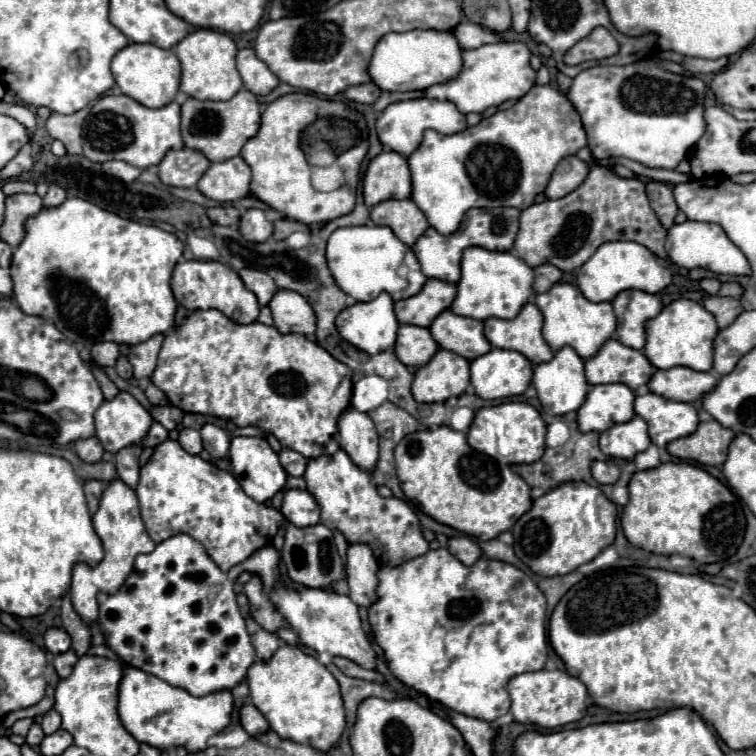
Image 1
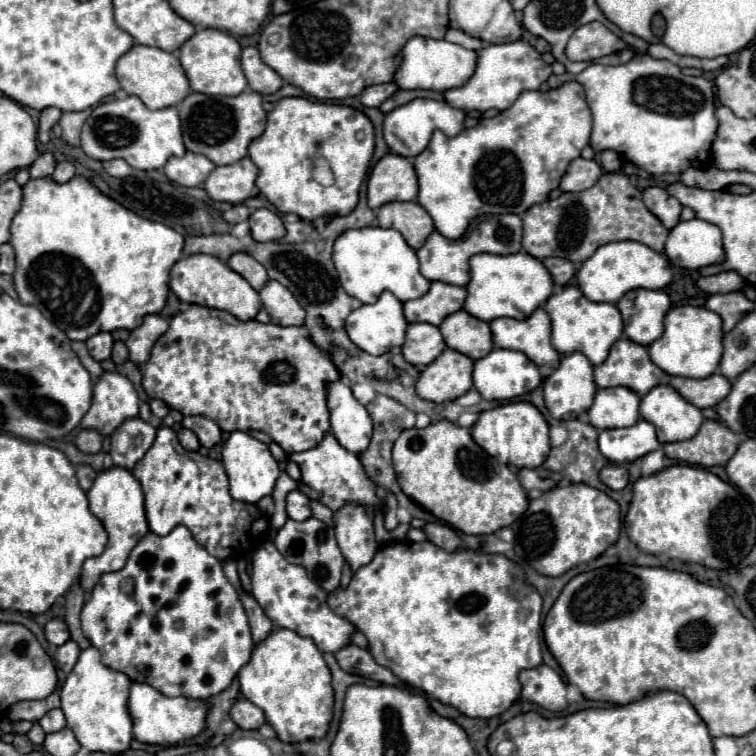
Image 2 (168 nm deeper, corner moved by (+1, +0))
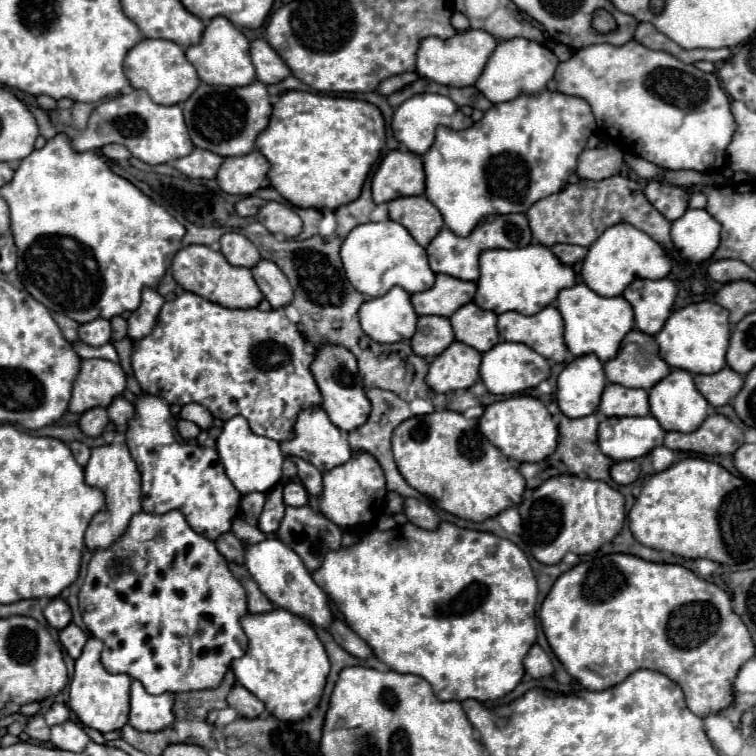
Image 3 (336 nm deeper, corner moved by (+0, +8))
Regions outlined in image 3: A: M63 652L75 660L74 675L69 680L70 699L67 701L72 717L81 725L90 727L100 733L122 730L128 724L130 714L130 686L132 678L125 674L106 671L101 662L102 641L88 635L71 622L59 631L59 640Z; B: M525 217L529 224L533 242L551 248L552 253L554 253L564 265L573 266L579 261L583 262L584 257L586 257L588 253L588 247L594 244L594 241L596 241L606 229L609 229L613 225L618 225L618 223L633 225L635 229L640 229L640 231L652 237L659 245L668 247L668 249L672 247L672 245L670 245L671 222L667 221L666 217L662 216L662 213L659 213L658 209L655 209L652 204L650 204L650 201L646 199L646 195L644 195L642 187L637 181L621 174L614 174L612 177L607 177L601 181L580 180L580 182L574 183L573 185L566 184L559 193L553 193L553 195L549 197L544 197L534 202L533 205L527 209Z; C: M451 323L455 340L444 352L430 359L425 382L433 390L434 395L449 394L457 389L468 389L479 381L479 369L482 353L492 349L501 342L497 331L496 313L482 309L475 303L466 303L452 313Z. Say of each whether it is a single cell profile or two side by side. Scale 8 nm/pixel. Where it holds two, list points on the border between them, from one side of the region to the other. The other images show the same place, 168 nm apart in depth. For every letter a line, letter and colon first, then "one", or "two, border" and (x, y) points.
A: two, border (89, 635), (81, 648), (81, 653), (75, 660)
B: two, border (551, 248), (557, 243), (577, 244), (587, 248)
C: two, border (455, 340), (464, 342), (481, 353)

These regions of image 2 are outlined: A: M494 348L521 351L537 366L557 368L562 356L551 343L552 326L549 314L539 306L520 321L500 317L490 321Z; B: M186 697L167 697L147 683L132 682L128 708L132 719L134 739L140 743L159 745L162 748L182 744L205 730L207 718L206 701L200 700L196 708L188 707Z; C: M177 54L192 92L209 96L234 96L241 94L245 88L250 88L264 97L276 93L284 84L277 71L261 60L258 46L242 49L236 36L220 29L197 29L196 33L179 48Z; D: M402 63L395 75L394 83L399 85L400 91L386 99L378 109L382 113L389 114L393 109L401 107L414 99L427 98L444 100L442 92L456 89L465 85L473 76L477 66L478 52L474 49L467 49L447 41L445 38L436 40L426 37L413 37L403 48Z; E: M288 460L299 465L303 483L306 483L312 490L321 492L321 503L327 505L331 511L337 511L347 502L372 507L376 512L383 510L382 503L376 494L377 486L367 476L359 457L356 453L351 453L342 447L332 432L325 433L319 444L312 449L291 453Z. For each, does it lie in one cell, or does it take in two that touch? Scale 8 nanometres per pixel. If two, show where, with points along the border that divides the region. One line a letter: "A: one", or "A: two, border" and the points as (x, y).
A: one
B: one
C: two, border (242, 49), (240, 65), (248, 87)
D: two, border (400, 89), (423, 88), (441, 92)
E: one

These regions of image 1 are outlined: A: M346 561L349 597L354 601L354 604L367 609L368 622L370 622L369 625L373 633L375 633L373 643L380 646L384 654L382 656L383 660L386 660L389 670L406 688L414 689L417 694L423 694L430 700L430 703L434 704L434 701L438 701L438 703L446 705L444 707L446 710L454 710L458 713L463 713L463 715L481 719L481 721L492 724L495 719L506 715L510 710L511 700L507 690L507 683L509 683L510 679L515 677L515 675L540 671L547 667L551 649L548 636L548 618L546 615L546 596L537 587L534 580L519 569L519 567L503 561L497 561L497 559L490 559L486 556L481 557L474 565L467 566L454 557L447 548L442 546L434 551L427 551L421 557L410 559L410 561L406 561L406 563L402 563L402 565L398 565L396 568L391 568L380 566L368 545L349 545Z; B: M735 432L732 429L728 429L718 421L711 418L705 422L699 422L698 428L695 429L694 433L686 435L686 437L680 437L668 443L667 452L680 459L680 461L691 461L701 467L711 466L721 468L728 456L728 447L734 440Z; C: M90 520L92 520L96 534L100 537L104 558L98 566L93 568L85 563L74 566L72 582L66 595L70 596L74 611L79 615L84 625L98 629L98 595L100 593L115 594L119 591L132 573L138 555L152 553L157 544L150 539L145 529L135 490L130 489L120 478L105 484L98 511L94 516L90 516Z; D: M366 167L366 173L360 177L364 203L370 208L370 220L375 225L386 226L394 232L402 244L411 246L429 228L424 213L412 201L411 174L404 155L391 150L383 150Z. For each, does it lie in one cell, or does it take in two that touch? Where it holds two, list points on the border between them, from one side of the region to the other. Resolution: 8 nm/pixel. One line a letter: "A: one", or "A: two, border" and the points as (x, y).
A: two, border (381, 566), (377, 570), (378, 583), (375, 589), (378, 598), (367, 610)
B: one
C: one
D: two, border (410, 198), (390, 197), (379, 201), (370, 208)

